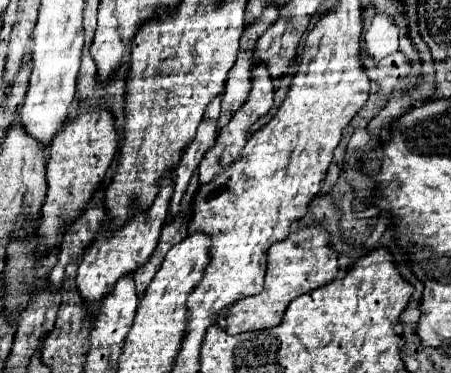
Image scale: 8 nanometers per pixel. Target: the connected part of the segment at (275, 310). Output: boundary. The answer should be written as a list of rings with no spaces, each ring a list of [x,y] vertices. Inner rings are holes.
[[[321,224],[303,226],[297,232],[291,232],[287,240],[281,240],[281,244],[273,244],[267,250],[267,274],[263,292],[251,298],[243,298],[227,310],[225,316],[227,334],[235,336],[251,330],[265,330],[277,326],[283,320],[285,308],[293,298],[311,292],[315,288],[321,288],[337,276],[339,272],[337,258],[339,258],[337,252],[329,244],[329,232]]]

